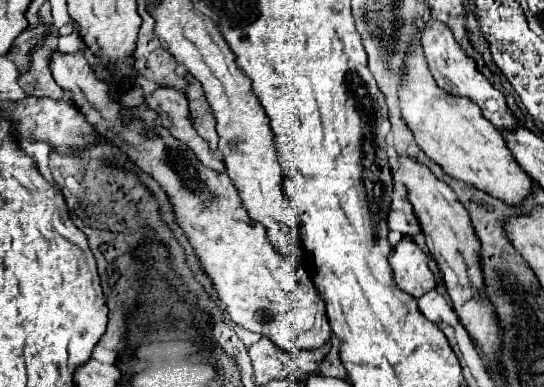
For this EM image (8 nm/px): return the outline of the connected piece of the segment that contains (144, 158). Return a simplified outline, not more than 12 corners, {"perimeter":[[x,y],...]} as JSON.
{"perimeter":[[84,52],[60,88],[166,192],[234,324],[286,352],[332,334],[306,266],[280,254],[226,172],[120,122]]}

